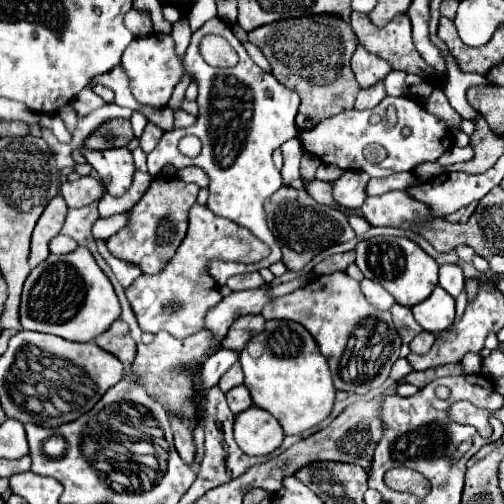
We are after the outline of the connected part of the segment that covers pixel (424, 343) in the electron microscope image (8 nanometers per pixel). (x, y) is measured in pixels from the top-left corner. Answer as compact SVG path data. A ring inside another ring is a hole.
M421 332L421 334L417 334L417 336L411 340L409 348L411 348L413 354L427 354L427 352L431 350L433 342L435 342L435 334L431 334L431 332Z

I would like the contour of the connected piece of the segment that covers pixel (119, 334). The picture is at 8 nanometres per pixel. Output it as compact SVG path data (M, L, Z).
M117 320L107 332L95 338L95 344L101 346L103 350L115 354L123 364L131 364L135 358L135 340L131 338L129 326L123 320Z

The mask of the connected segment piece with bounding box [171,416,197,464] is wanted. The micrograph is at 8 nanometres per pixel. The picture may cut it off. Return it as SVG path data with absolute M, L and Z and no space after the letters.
M171 416L171 428L175 434L175 448L179 452L179 456L183 458L185 464L193 464L195 462L195 440L193 434L189 434L189 426L185 426L185 422L177 416Z

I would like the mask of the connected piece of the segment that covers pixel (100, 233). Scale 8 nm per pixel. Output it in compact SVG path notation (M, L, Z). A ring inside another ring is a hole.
M121 212L121 214L109 216L109 218L99 218L95 222L95 226L93 226L93 236L107 240L117 230L121 230L123 226L127 226L127 222L129 222L129 212Z

